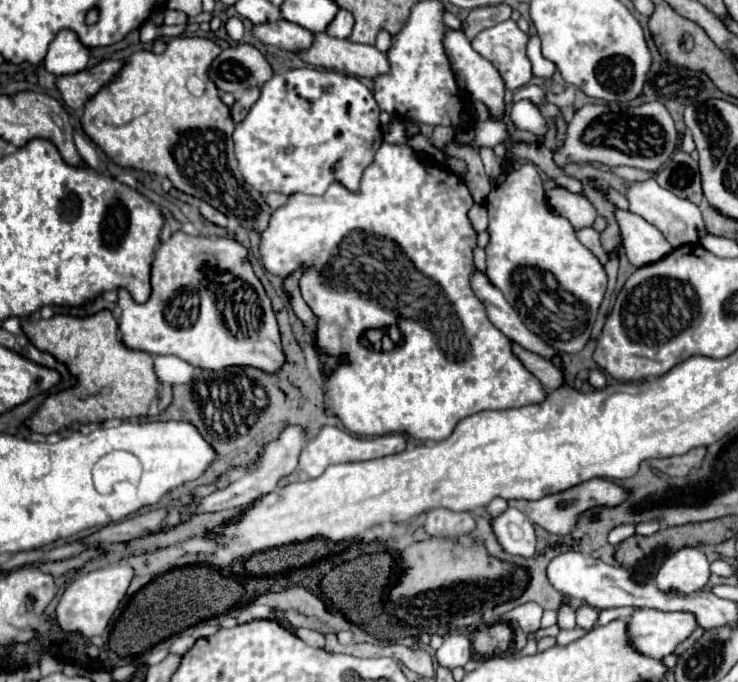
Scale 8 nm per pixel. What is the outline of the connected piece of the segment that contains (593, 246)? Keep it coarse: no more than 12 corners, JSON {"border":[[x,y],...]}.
{"border":[[595,229],[577,231],[577,239],[591,253],[607,263],[607,253]]}

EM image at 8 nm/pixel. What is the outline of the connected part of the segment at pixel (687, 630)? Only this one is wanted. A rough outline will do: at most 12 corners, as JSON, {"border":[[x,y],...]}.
{"border":[[641,609],[627,639],[641,655],[663,659],[697,623],[689,613]]}

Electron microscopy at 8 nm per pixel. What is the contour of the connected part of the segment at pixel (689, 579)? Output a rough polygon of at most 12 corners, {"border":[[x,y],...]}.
{"border":[[683,547],[661,565],[661,591],[699,591],[709,561],[699,547]]}

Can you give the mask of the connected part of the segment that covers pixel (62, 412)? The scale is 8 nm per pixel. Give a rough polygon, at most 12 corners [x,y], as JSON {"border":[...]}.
{"border":[[111,311],[29,317],[25,337],[75,385],[31,415],[41,435],[143,417],[153,357]]}

